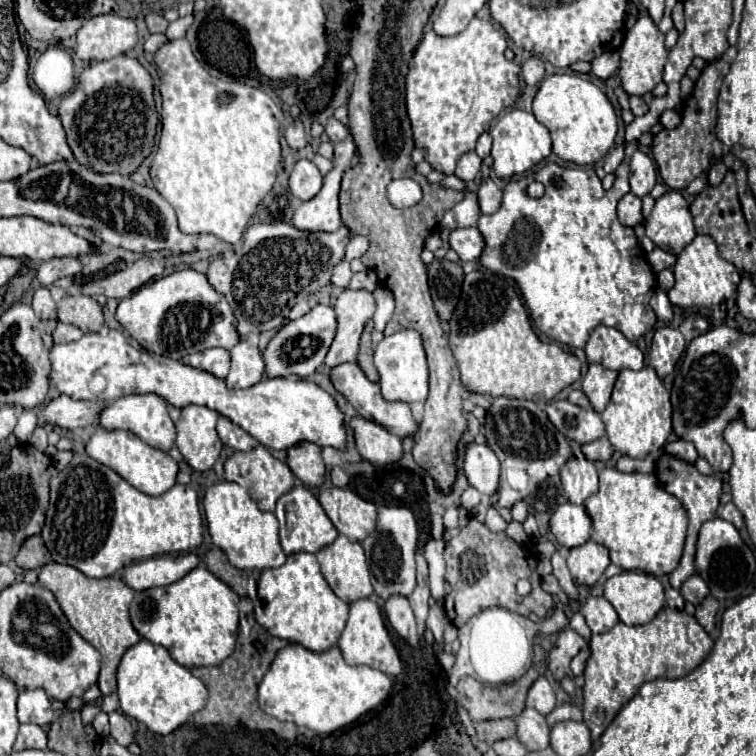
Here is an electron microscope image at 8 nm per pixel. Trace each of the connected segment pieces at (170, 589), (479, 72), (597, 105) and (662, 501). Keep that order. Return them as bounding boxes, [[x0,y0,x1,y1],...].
[[131,566,239,668],[405,18,521,176],[533,74,617,164],[585,466,687,576]]

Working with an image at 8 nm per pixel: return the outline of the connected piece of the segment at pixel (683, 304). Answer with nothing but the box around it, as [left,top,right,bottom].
[667,236,741,308]

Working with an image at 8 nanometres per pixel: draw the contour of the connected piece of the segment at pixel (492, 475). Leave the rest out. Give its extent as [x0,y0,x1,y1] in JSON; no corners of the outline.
[465,444,499,496]

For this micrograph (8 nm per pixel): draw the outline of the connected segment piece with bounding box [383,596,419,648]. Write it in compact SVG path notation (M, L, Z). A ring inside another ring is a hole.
M391 596L385 606L385 616L391 624L391 628L403 638L407 640L407 644L411 648L417 648L419 646L419 636L417 636L417 626L415 626L415 616L413 616L413 610L407 602L407 598L403 596Z

